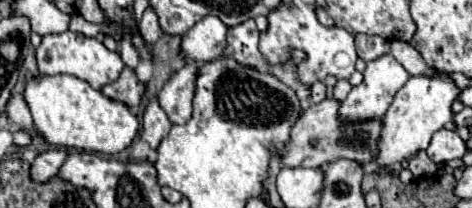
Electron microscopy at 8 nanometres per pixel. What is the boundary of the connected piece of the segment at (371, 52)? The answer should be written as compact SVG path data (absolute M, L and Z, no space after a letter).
M355 35L357 55L363 61L373 61L385 53L389 53L389 41L377 35Z

